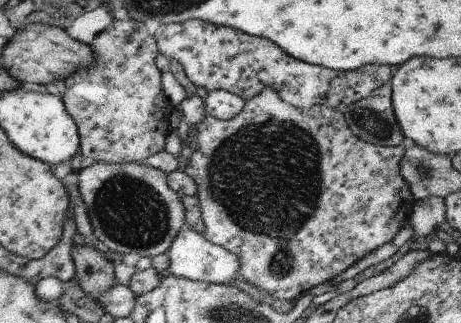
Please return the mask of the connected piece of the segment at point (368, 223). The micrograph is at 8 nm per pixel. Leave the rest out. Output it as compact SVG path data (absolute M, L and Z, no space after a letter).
M262 85L230 121L204 115L192 127L190 147L192 155L186 159L184 173L196 183L196 199L204 223L202 235L238 257L238 279L278 301L296 301L314 285L328 283L376 247L390 243L414 205L400 175L406 145L370 145L350 133L342 109L312 107L298 111L272 85Z

